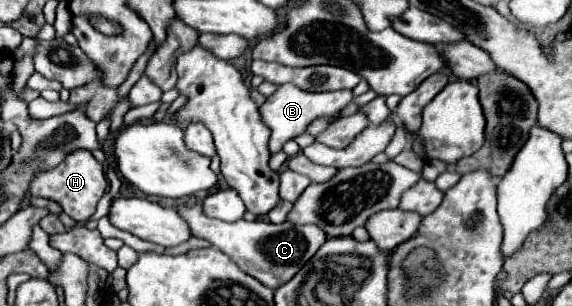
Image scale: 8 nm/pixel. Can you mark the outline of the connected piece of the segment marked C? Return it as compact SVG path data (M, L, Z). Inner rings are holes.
M196 202L192 206L180 204L180 206L176 206L176 212L190 226L192 236L208 240L212 246L216 246L220 252L224 252L232 262L236 262L240 266L240 270L244 270L246 274L260 280L264 286L268 286L272 290L286 284L318 252L318 248L326 240L324 230L320 230L320 226L314 226L314 224L304 224L304 226L296 226L290 222L272 224L264 218L254 220L254 222L216 220L216 218L210 218L204 214L202 202Z

